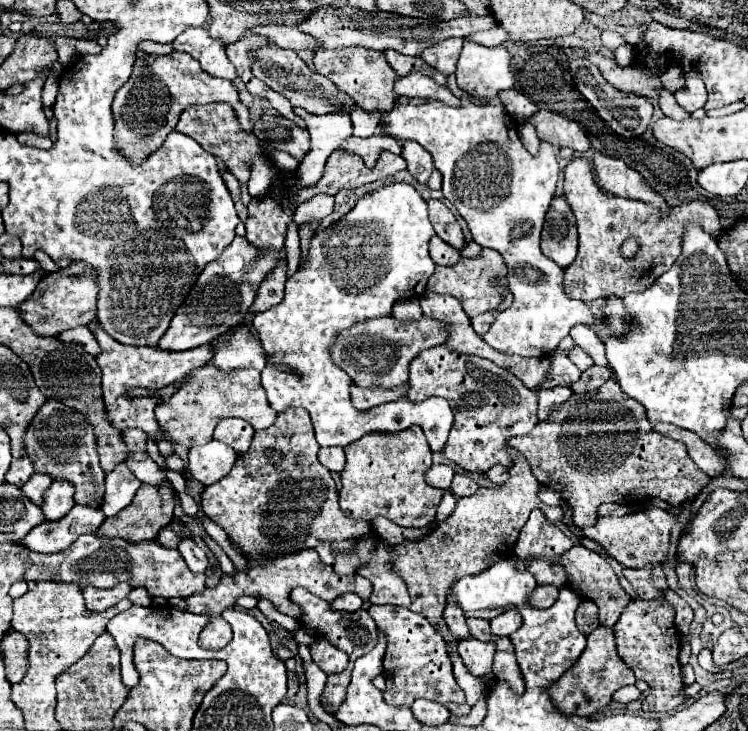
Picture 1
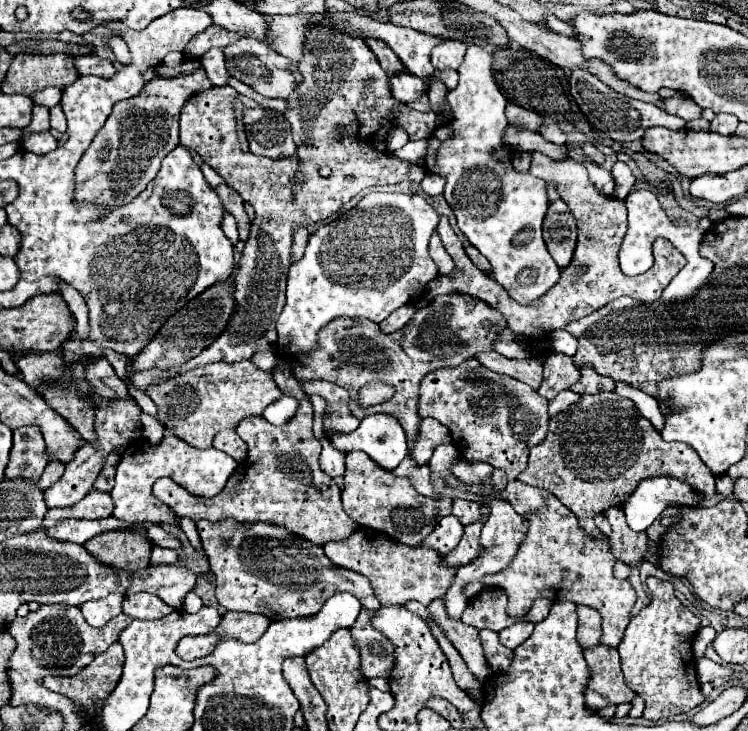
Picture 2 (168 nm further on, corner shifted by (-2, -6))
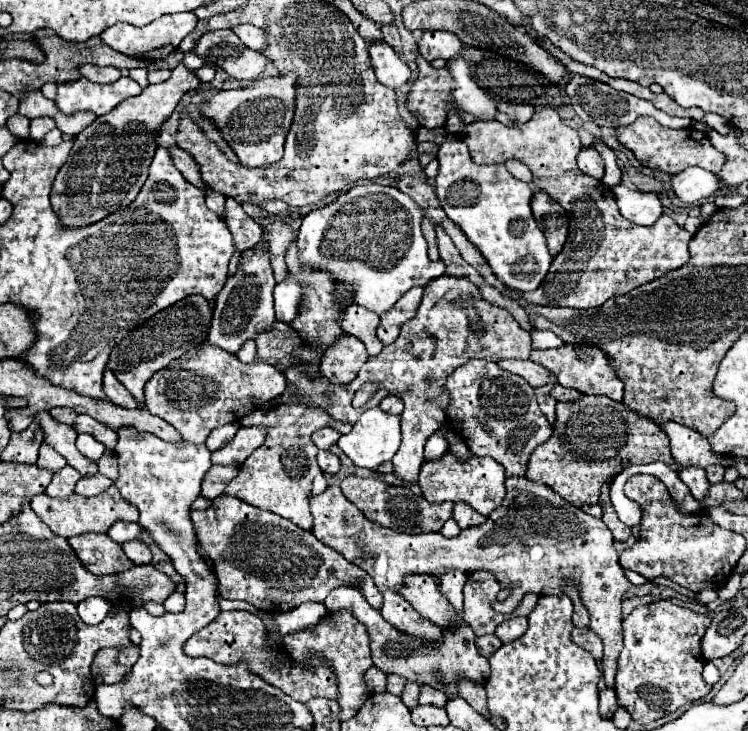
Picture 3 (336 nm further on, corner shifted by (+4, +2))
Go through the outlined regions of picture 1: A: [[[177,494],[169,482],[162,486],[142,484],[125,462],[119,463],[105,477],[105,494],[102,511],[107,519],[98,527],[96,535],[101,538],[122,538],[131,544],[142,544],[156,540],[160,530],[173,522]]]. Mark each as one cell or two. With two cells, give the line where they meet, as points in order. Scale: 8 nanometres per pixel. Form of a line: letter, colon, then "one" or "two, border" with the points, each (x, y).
A: two, border (142, 484), (133, 495), (132, 500), (124, 508), (107, 517)

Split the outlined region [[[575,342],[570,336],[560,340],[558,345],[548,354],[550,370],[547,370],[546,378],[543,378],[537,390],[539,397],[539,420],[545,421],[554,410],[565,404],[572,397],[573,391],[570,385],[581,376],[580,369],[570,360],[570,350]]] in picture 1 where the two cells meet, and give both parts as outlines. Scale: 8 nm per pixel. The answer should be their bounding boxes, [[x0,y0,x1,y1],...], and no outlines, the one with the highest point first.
[[539,336,581,389],[537,386,573,421]]

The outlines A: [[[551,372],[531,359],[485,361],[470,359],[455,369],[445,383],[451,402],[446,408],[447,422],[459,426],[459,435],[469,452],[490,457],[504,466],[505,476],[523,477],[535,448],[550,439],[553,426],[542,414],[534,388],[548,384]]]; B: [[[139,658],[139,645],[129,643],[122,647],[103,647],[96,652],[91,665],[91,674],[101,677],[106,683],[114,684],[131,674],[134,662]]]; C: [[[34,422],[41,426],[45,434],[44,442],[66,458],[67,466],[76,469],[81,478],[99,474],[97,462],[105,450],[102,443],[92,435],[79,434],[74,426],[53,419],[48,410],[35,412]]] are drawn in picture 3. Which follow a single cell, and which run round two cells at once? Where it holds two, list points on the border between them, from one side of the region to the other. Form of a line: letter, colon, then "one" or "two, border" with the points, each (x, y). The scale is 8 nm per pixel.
A: two, border (497, 362), (505, 370), (519, 374), (533, 388)
B: one
C: two, border (79, 434), (75, 438), (75, 446), (90, 461), (96, 462)

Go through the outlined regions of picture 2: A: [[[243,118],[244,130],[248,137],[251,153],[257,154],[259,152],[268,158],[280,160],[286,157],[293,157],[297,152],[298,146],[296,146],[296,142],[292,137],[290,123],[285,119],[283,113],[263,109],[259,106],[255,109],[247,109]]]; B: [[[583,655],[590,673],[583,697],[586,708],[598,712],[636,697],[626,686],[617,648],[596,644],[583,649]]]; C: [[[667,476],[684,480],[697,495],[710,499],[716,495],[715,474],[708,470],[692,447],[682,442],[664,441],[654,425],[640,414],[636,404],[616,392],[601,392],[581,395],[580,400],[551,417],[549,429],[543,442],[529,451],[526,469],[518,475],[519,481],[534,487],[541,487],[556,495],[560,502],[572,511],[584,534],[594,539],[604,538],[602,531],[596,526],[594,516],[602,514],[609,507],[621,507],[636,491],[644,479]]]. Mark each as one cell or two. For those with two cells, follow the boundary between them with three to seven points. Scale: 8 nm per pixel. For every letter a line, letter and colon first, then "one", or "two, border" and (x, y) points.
A: one
B: one
C: one

